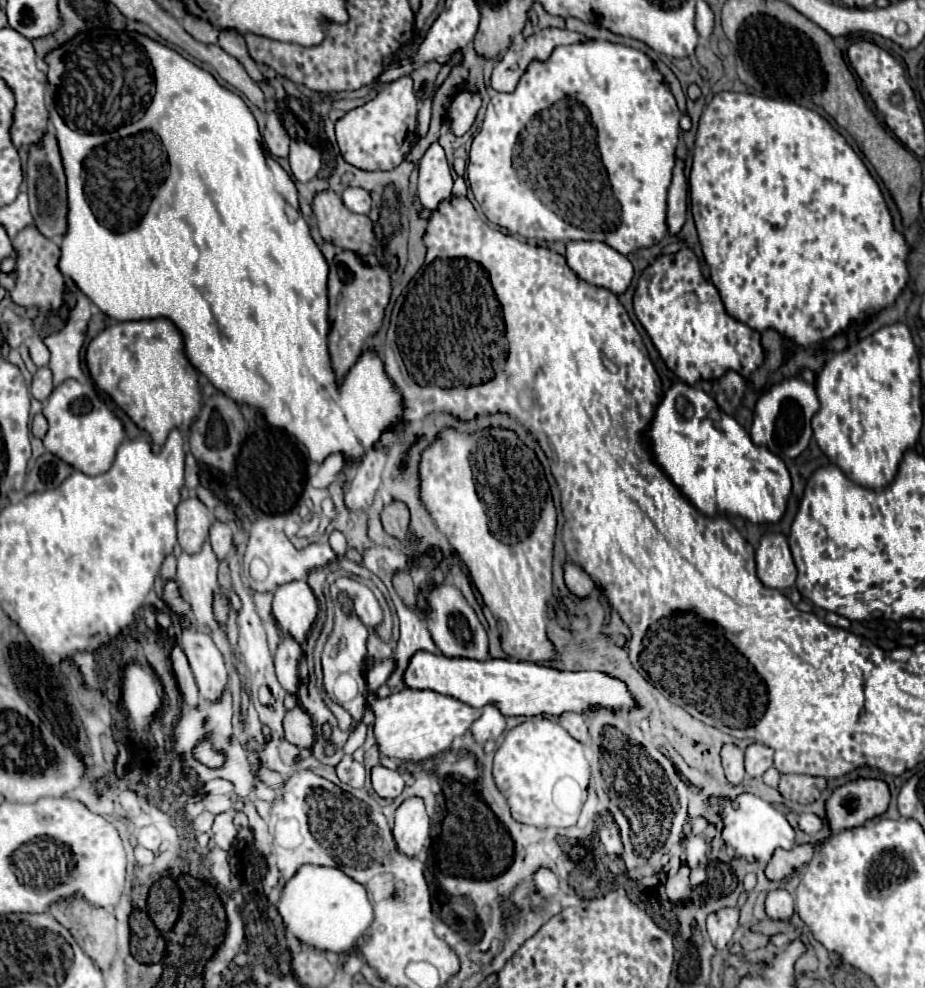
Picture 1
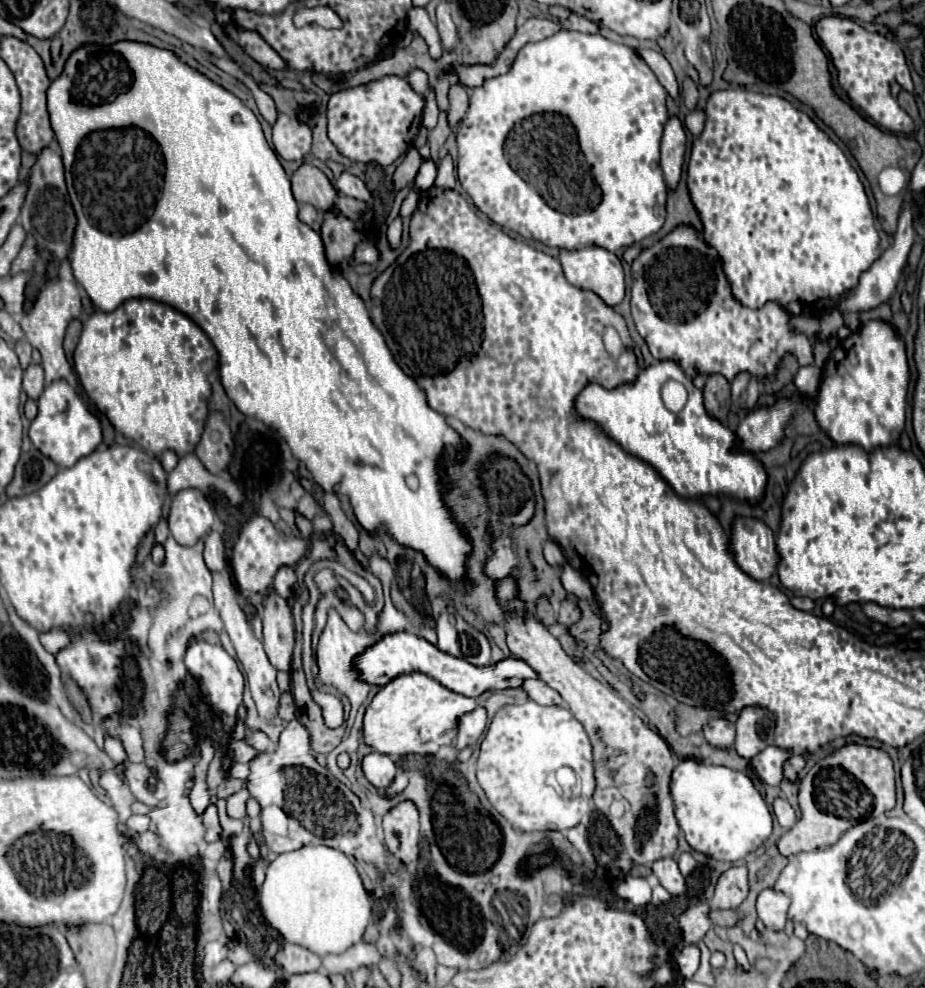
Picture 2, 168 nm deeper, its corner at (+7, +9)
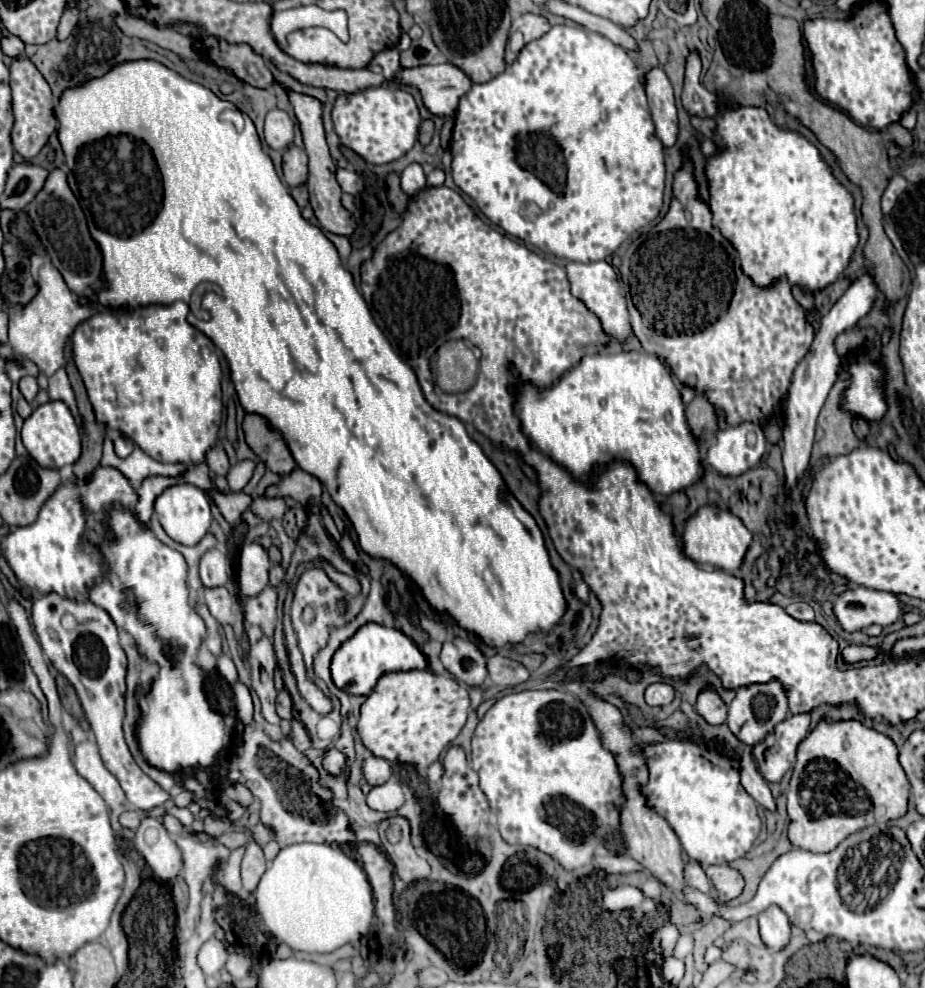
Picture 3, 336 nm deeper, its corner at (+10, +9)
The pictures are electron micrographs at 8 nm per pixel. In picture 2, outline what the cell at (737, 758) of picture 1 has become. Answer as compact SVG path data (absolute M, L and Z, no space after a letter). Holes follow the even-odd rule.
M711 719L707 725L703 725L705 741L709 741L713 747L729 749L735 743L735 725L727 719Z

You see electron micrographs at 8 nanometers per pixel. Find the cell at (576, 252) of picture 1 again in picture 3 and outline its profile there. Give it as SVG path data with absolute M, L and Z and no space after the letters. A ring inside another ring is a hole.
M570 261L570 263L566 263L566 275L568 275L568 281L572 285L572 295L578 297L578 299L582 299L586 303L586 307L596 317L600 317L604 331L608 335L620 339L620 341L626 339L632 329L630 329L630 323L628 323L626 299L620 293L620 283L618 283L618 277L616 277L612 265L606 263L606 261L592 261L592 263Z

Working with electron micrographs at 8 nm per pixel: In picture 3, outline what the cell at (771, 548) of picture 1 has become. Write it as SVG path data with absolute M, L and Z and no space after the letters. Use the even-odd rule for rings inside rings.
M706 505L694 517L688 519L686 529L682 533L682 541L684 541L684 553L692 557L692 561L696 561L698 565L724 569L726 573L738 573L738 569L744 563L746 551L752 545L752 533L742 523L742 519L732 515L728 509Z

